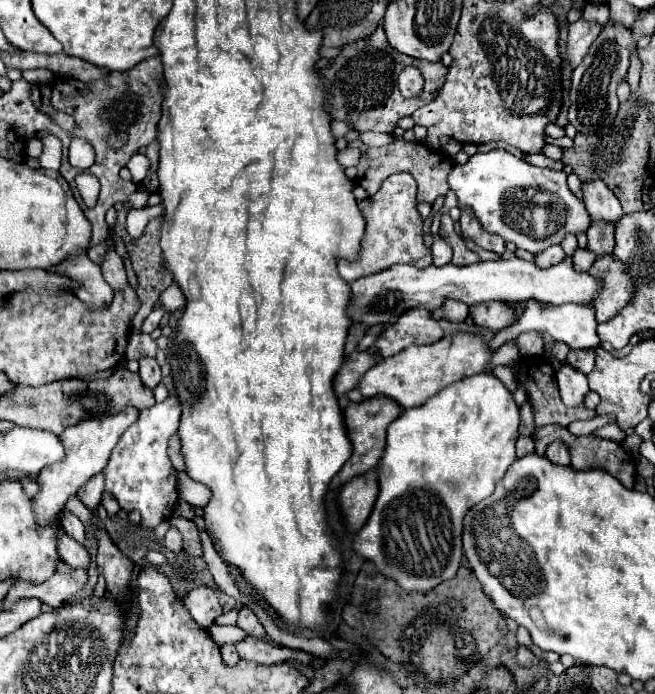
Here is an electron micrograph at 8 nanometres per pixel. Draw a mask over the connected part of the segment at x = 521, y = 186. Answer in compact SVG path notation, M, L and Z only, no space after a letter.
M506 150L474 154L464 166L454 166L448 184L458 196L462 208L472 208L486 232L500 234L504 240L532 254L560 244L566 234L582 234L590 226L590 214L584 200L578 200L568 184L566 172L536 168L518 160Z

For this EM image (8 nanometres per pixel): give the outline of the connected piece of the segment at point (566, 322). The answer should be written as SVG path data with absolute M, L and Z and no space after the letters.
M530 298L530 300L526 300L526 308L524 308L522 318L516 324L500 330L488 342L488 345L492 352L496 352L510 338L518 338L522 332L534 330L534 332L550 334L554 340L562 340L570 348L596 348L600 344L596 326L598 326L598 322L596 322L596 310L590 304L560 304L560 306L556 306L556 304L546 304L546 302Z

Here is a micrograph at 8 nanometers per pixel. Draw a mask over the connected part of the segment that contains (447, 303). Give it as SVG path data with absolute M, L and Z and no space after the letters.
M444 300L442 310L444 310L444 320L452 322L452 324L460 324L468 316L468 304L464 304L460 300Z

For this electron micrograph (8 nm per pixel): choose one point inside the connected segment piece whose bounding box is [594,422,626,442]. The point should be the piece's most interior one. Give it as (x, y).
(611, 430)

